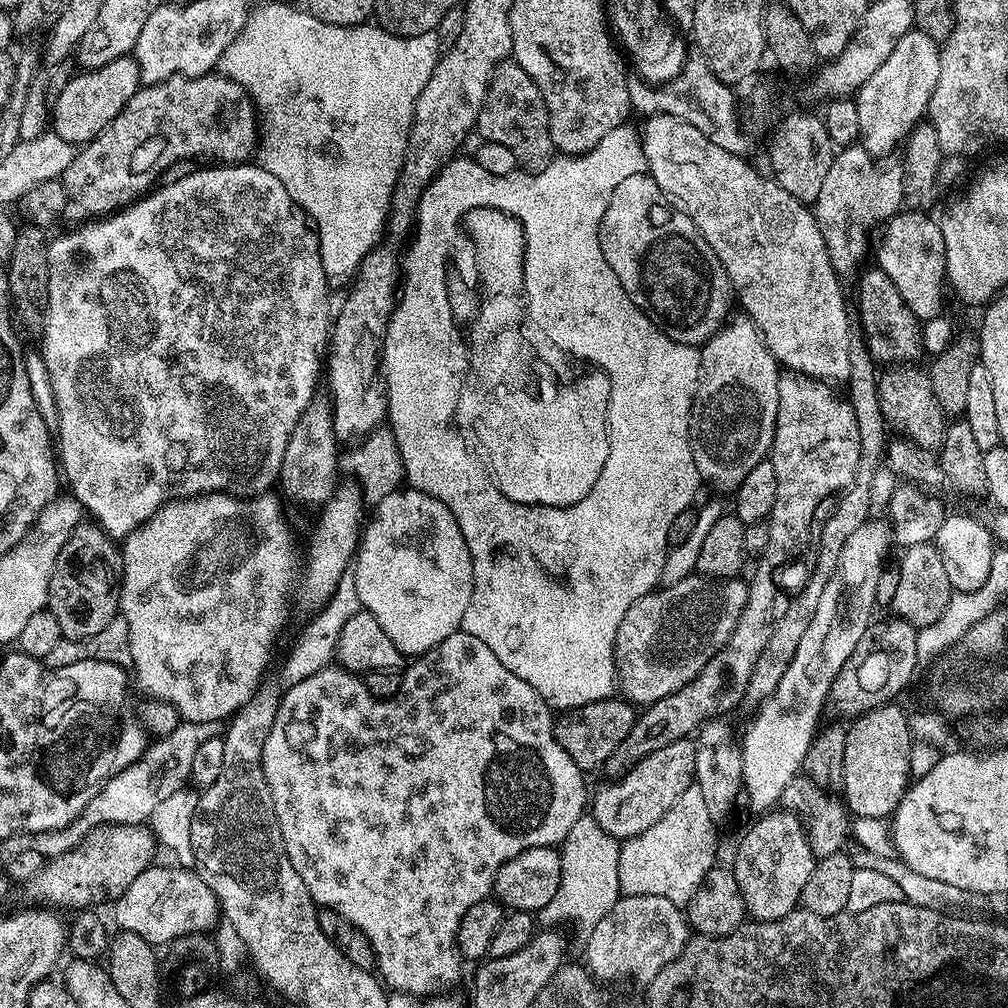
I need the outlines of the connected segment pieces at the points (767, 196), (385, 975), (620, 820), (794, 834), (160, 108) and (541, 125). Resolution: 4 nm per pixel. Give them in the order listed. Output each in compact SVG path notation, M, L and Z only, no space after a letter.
M650 116L643 122L645 124L644 128L642 127L642 143L648 163L647 175L651 176L653 182L664 191L672 207L676 211L686 214L690 218L690 222L694 222L694 226L700 231L702 238L706 238L710 250L714 250L718 262L722 262L722 266L726 270L735 299L738 304L740 300L741 306L748 311L745 312L747 319L751 320L759 330L760 337L764 339L766 346L772 352L772 357L785 369L792 368L788 370L801 376L811 376L813 380L821 382L847 381L850 345L848 345L848 314L844 306L844 292L840 289L842 280L836 275L834 266L830 262L830 254L826 242L822 238L822 230L816 225L816 217L810 211L809 205L786 194L786 190L782 190L782 186L778 186L775 179L769 178L767 175L764 177L762 173L755 172L747 164L749 161L745 157L730 154L726 150L722 150L722 146L710 142L710 138L706 138L706 134L702 134L702 130L698 130L698 126L690 126L690 122L682 122L682 118L673 116Z
M463 630L450 634L450 638L438 642L438 646L423 656L415 657L403 669L398 694L389 700L375 700L359 675L346 672L339 666L323 668L318 674L306 678L306 682L298 682L298 686L287 689L279 697L274 726L270 726L270 734L266 734L260 769L266 776L266 786L270 788L286 854L294 870L298 870L298 878L306 882L306 890L312 899L320 908L334 910L351 922L368 939L376 954L375 971L379 979L393 993L413 998L437 993L443 989L440 987L459 976L462 957L456 951L456 935L462 914L466 914L470 906L493 895L492 883L500 867L510 858L522 854L522 850L560 846L570 828L586 812L585 773L557 742L553 709L534 686L526 686L518 674L510 674L510 670L494 658L486 642Z
M685 738L635 761L620 784L608 784L590 800L590 815L606 835L623 842L654 825L694 782L696 745Z
M787 810L776 811L765 811L761 820L749 826L736 848L736 861L730 864L738 890L742 890L745 913L753 921L777 920L796 911L803 886L817 864L799 816Z
M219 74L175 76L161 84L141 86L122 114L79 149L62 183L75 207L112 214L140 200L156 176L179 160L205 156L205 161L221 165L242 164L253 159L257 148L258 113L242 86Z
M515 59L501 60L494 70L482 110L476 119L475 131L481 132L485 141L506 146L523 171L541 172L554 159L546 104L530 74L526 74L526 70L522 70Z

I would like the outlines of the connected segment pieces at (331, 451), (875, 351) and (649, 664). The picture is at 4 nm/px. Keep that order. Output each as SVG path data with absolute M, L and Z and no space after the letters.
M317 395L298 418L298 426L290 434L286 454L282 458L278 488L292 500L300 504L323 506L334 494L332 482L336 476L336 447L338 441L334 434L332 406L327 395Z
M879 266L869 272L861 271L860 285L856 288L856 308L860 311L860 328L864 331L866 350L872 359L884 366L908 366L922 355L922 324L906 306L898 286L886 278Z
M693 574L686 577L682 582L674 582L673 584L657 587L655 590L649 592L647 596L638 598L634 602L634 606L630 606L630 610L626 610L626 614L622 618L622 623L618 625L618 634L614 642L616 682L619 695L633 705L647 706L654 702L658 702L662 698L666 698L670 694L674 694L674 690L682 690L682 686L686 686L686 682L693 680L702 670L702 666L706 666L706 662L710 662L710 658L714 658L714 654L718 654L718 650L722 650L722 646L726 646L730 634L734 634L734 626L738 624L738 618L744 609L747 597L748 585L743 579L709 580L699 574Z

